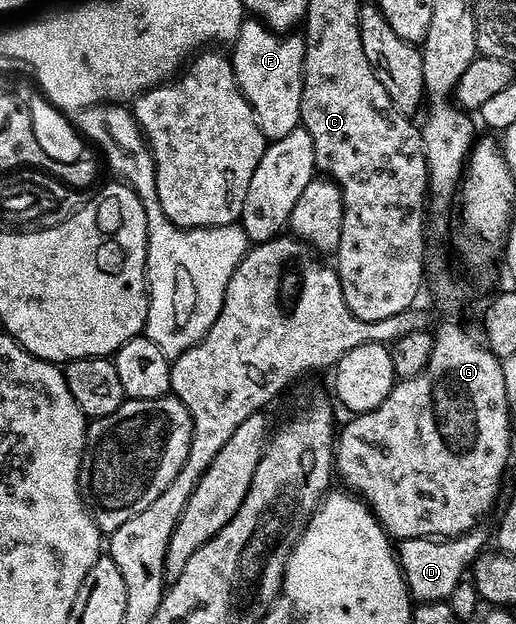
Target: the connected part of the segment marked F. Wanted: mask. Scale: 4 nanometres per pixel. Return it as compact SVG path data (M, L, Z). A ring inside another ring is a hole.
M245 18L238 29L238 37L230 44L230 58L234 77L252 106L258 125L262 129L265 140L271 141L278 137L286 137L290 129L301 126L300 110L302 109L302 85L304 84L304 35L296 33L281 33L267 23L255 18Z

